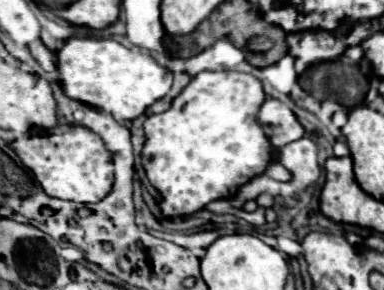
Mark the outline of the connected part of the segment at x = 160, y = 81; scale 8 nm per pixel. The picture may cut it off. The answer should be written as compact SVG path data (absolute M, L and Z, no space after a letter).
M69 38L57 52L57 70L61 74L63 92L69 98L111 114L119 122L141 116L153 102L167 96L173 80L173 74L157 64L155 58L139 50L125 48L111 38Z

